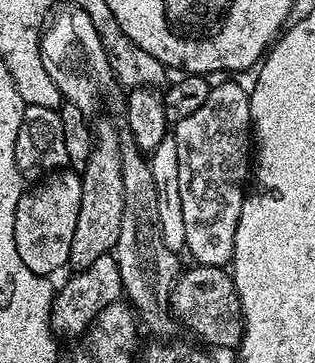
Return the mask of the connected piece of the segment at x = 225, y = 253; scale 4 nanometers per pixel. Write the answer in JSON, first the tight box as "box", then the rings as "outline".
{"box":[175,81,251,267],"outline":[[[234,81],[221,83],[210,86],[207,93],[207,101],[200,107],[196,113],[191,113],[191,117],[183,117],[183,121],[179,121],[175,125],[175,136],[178,143],[179,153],[179,196],[182,201],[183,222],[186,226],[186,243],[188,253],[194,255],[196,262],[202,267],[225,267],[233,262],[233,250],[235,249],[235,231],[239,225],[239,217],[241,210],[245,204],[245,196],[247,187],[245,188],[245,178],[251,175],[251,109],[249,108],[249,93],[244,92],[240,85]]]}

